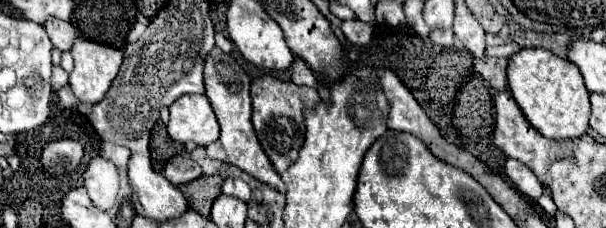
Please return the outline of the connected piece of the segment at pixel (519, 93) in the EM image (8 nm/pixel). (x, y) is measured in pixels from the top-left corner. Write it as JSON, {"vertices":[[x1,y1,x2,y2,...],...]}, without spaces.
{"vertices":[[522,48,508,60,508,88,526,120,546,138,568,140,586,134,590,116,590,92,576,64,546,48]]}

